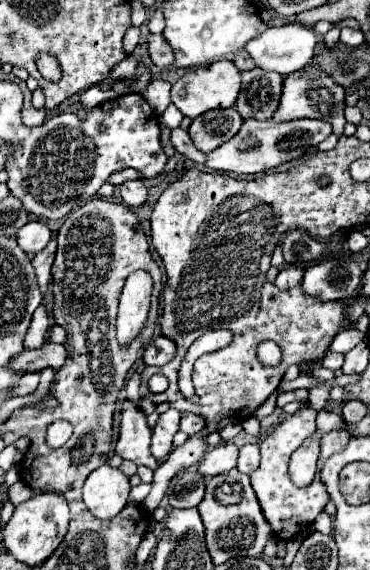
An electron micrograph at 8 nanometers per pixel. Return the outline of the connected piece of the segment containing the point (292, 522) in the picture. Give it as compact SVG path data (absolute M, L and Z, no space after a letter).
M302 405L300 411L296 411L292 417L284 419L278 429L274 433L270 433L262 443L260 443L260 451L262 451L262 463L260 467L250 473L250 481L252 487L256 491L256 497L260 501L260 507L264 511L266 521L272 525L274 533L278 535L278 539L292 539L298 533L306 533L314 523L316 515L326 507L326 503L330 501L330 495L326 491L326 485L320 479L320 469L324 467L324 463L328 461L330 455L342 451L346 447L346 443L350 441L350 433L346 429L338 429L338 431L330 431L326 435L322 435L322 447L320 447L320 457L318 457L318 473L312 481L312 485L298 489L292 485L290 477L288 477L288 459L290 455L308 439L316 433L316 423L314 423L316 411L310 405Z

